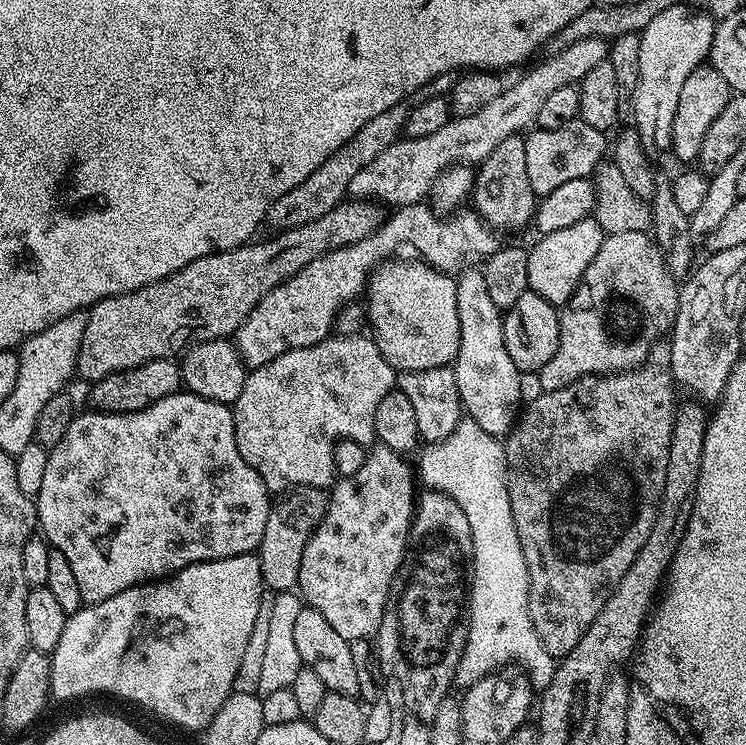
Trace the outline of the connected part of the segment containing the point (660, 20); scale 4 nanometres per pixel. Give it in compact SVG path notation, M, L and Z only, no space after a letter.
M671 8L658 14L643 32L639 33L642 46L642 58L638 66L640 81L632 95L630 120L640 135L641 142L649 150L671 149L674 110L678 110L682 82L686 82L693 70L708 60L708 51L714 42L717 21L704 10L688 20L686 8Z

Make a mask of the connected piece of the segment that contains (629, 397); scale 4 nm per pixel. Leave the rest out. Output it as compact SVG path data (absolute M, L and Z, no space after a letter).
M657 343L648 359L629 372L609 372L607 376L583 376L570 386L562 386L562 390L543 392L540 397L530 401L521 411L513 429L506 437L504 444L504 467L510 494L510 510L514 514L514 530L518 530L518 542L522 546L522 558L528 571L528 609L530 622L534 622L534 630L542 642L542 646L554 658L562 658L578 642L582 642L582 634L590 630L590 622L598 618L598 610L606 606L610 594L618 586L622 574L630 570L634 558L638 558L638 550L642 550L642 542L650 538L650 530L656 521L664 499L666 486L666 466L670 462L670 442L672 441L672 418L676 414L678 399L672 393L670 350L668 344Z

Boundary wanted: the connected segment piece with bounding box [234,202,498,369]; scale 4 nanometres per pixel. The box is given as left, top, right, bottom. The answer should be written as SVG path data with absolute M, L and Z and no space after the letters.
M427 203L407 204L404 208L395 209L374 234L361 236L356 244L330 250L314 258L314 262L302 266L298 274L274 286L270 294L263 296L258 306L250 310L246 322L238 326L234 343L245 365L249 369L261 368L266 366L266 362L274 362L274 358L290 350L314 346L329 339L333 335L339 310L353 303L356 295L367 289L369 276L386 260L411 254L449 274L459 273L465 265L472 266L487 260L497 250L497 233L485 224L476 211L464 211L457 210L443 216Z

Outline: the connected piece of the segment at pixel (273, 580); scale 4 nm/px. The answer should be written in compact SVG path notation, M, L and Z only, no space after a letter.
M300 486L289 488L275 501L266 518L266 534L258 549L262 582L269 593L293 591L298 585L298 570L302 566L302 550L314 534L314 530L324 521L328 509L328 492L322 488Z

